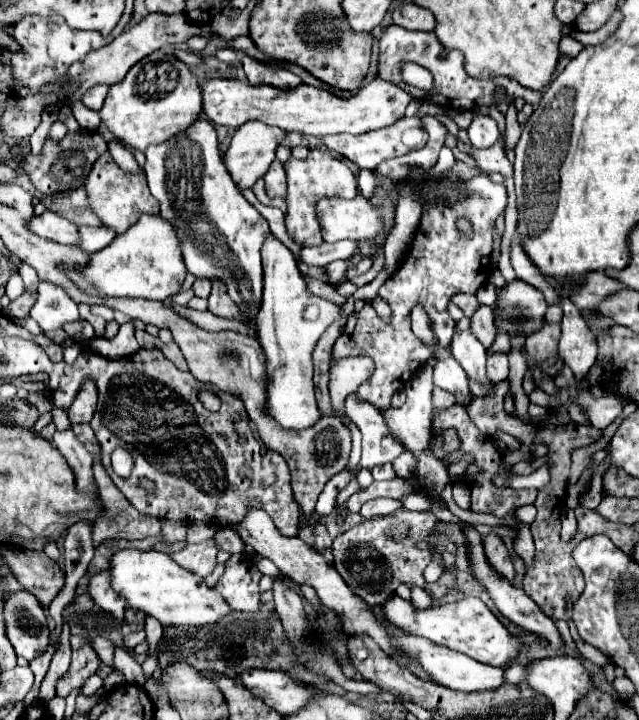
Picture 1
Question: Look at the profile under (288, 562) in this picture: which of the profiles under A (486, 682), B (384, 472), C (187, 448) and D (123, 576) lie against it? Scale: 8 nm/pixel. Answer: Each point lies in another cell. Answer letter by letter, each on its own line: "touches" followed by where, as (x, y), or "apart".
A: touches (391, 646)
B: apart
C: touches (270, 519)
D: apart

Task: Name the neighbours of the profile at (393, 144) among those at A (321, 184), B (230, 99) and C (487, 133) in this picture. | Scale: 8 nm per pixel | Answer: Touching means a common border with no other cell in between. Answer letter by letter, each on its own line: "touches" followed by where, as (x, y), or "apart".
A: touches (329, 151)
B: touches (364, 132)
C: apart

